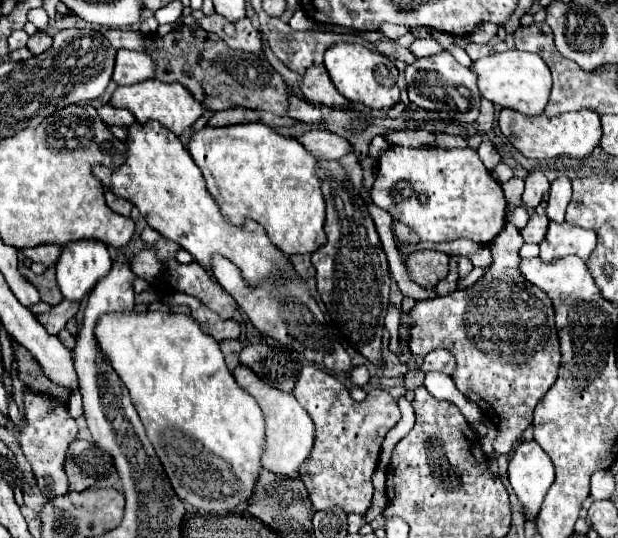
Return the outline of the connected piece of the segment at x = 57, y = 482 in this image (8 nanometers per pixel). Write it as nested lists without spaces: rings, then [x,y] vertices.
[[[25,390],[25,418],[27,420],[23,422],[23,428],[17,434],[17,438],[19,438],[21,450],[25,452],[27,460],[33,466],[33,474],[37,478],[39,490],[45,496],[49,496],[49,486],[51,486],[53,496],[61,496],[69,490],[67,476],[63,472],[63,460],[69,444],[77,434],[75,420],[69,416],[67,406],[59,404],[59,400],[51,400],[49,396],[43,396],[43,394],[33,394],[29,390]]]

